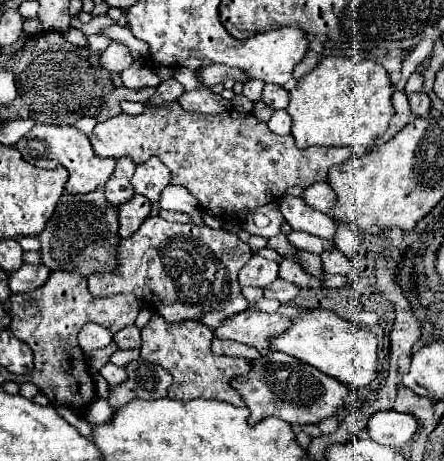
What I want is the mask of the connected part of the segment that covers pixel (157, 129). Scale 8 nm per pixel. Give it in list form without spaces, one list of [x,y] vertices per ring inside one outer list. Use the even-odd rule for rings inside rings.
[[[178,101],[164,103],[160,107],[146,107],[140,115],[120,113],[106,121],[100,121],[92,135],[90,143],[98,157],[132,157],[134,163],[144,163],[150,155],[160,157],[162,163],[172,171],[172,185],[184,185],[204,209],[210,209],[212,215],[220,215],[222,221],[244,221],[248,213],[256,207],[280,199],[288,187],[300,185],[308,187],[314,183],[324,183],[328,179],[328,169],[332,165],[352,159],[352,149],[348,147],[308,147],[298,149],[292,135],[276,135],[264,121],[258,121],[252,113],[224,111],[216,115],[198,115],[180,107]]]

